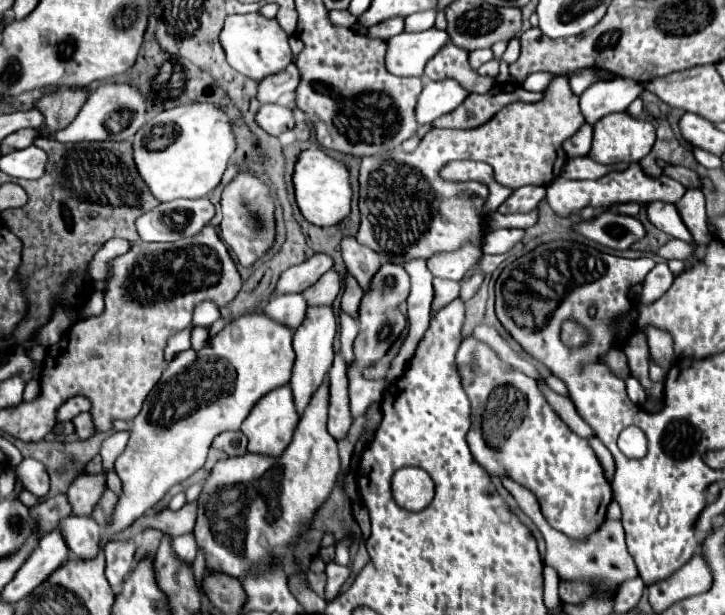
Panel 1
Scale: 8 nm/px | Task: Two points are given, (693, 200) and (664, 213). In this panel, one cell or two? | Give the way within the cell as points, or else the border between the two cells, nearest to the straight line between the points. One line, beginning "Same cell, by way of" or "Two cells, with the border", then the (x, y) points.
Two cells, with the border (675, 203), (683, 219), (683, 224), (691, 233), (694, 243)

